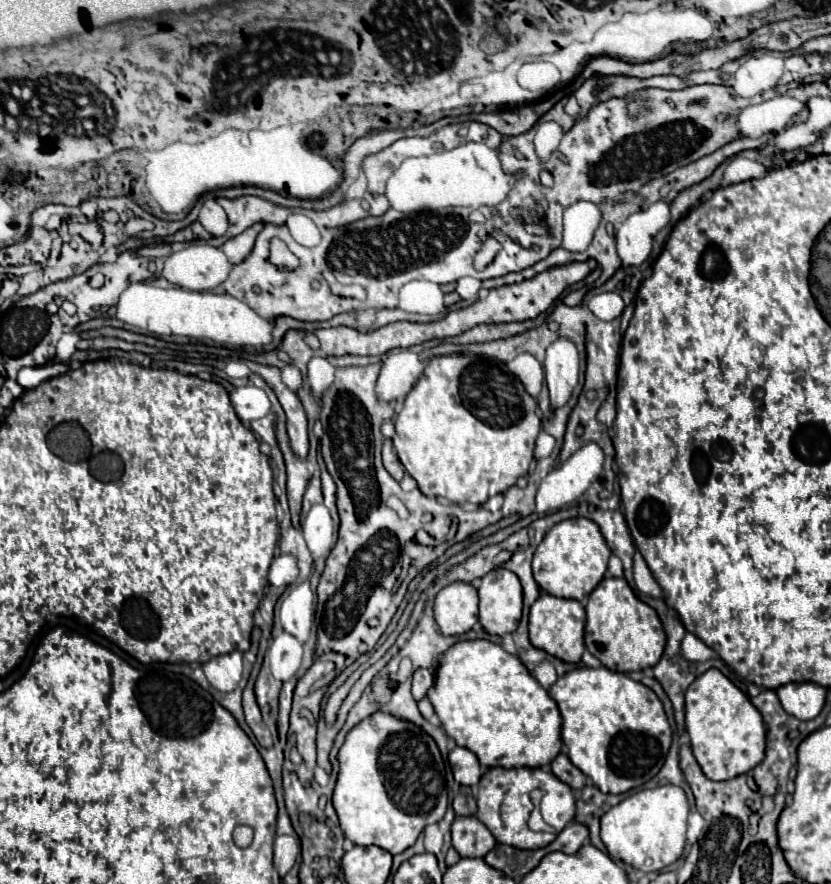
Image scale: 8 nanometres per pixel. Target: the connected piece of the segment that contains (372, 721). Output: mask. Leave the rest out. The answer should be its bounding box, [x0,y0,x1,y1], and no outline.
[332,712,446,854]

